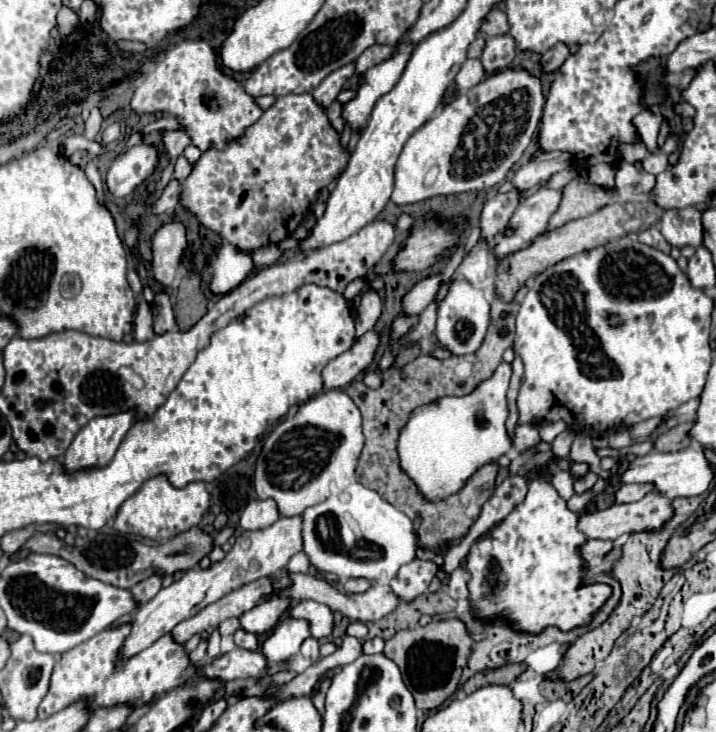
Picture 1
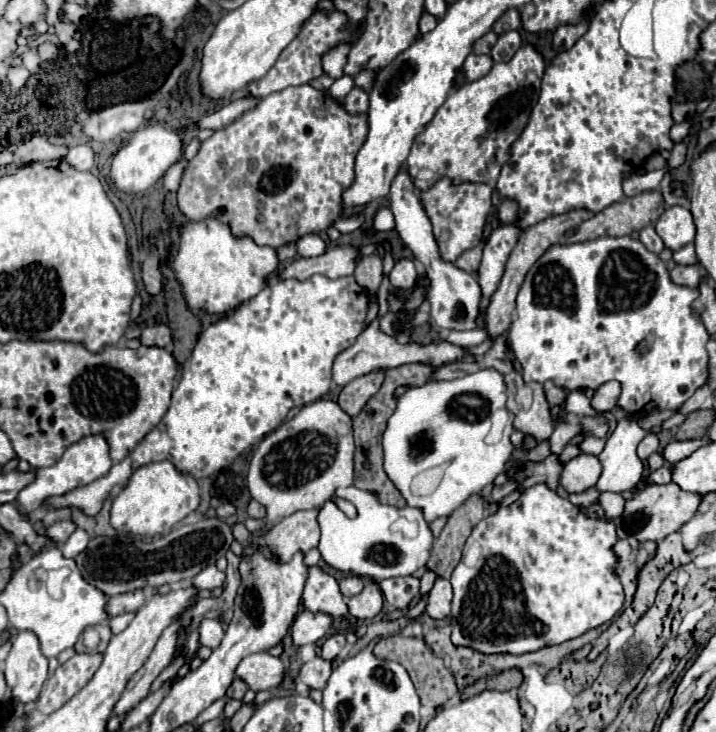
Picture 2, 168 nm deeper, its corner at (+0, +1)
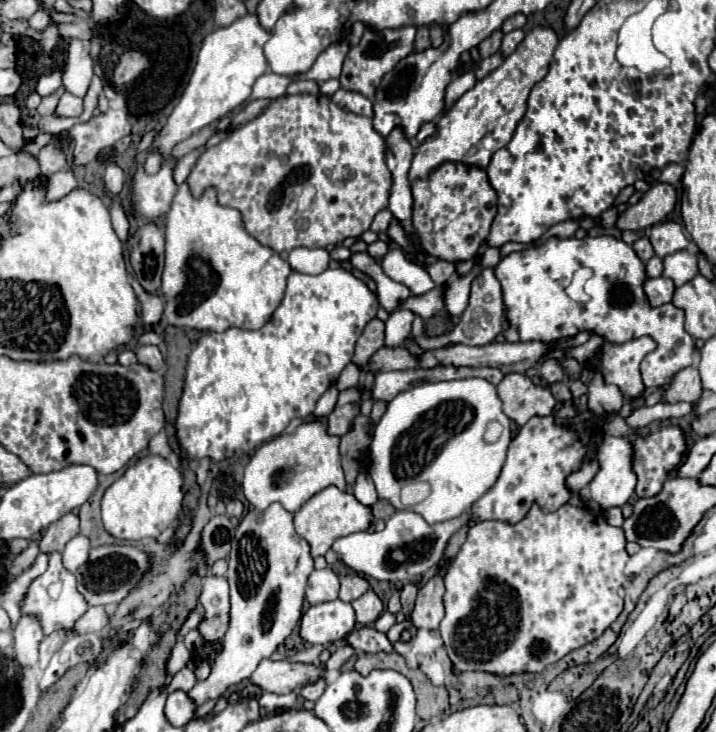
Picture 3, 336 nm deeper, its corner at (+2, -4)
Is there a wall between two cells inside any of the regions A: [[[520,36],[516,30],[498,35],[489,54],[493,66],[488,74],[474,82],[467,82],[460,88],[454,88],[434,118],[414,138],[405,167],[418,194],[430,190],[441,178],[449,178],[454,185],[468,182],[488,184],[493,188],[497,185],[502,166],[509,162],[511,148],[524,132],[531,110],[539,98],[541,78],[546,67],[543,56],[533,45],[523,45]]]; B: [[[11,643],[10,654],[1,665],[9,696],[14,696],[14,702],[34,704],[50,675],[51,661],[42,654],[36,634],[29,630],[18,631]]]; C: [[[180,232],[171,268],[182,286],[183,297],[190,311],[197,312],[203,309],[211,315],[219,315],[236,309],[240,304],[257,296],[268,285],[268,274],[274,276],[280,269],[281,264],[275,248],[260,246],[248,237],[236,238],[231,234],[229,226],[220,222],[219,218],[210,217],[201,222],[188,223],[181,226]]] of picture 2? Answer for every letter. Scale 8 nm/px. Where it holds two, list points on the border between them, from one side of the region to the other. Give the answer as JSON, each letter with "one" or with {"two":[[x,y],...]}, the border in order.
{"A":{"two":[[522,44],[508,61],[493,63]]},"B":"one","C":"one"}

